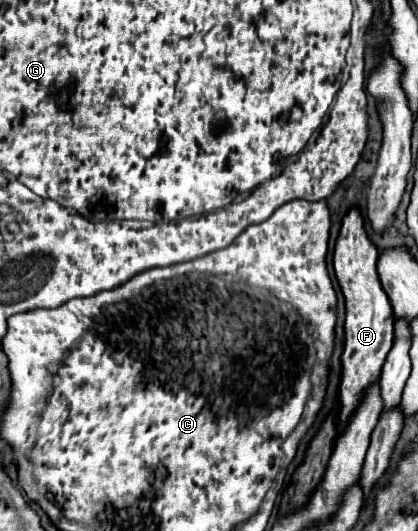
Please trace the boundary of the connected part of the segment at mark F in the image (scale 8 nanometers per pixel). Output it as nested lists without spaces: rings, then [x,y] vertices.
[[[354,206],[342,220],[340,236],[336,240],[336,250],[334,250],[334,270],[342,294],[346,298],[346,342],[342,352],[338,430],[344,428],[348,416],[358,406],[366,386],[370,386],[370,382],[378,378],[382,370],[382,362],[390,350],[390,342],[394,340],[394,312],[388,294],[382,290],[382,284],[378,282],[376,260],[378,260],[378,250],[364,228],[364,216],[360,208]]]

